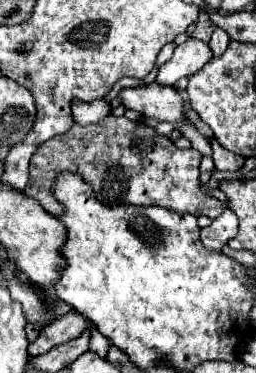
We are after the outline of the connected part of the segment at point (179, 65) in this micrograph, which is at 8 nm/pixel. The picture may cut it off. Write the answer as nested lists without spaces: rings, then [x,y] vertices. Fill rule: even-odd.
[[[188,38],[184,44],[176,46],[174,56],[158,68],[156,82],[174,86],[182,76],[192,76],[198,70],[202,70],[202,66],[210,58],[212,58],[212,50],[208,48],[208,44],[196,38]]]

